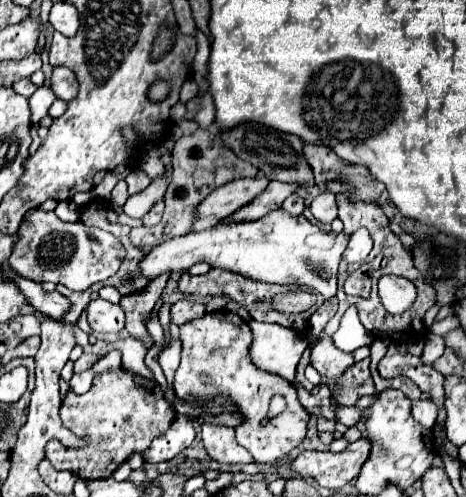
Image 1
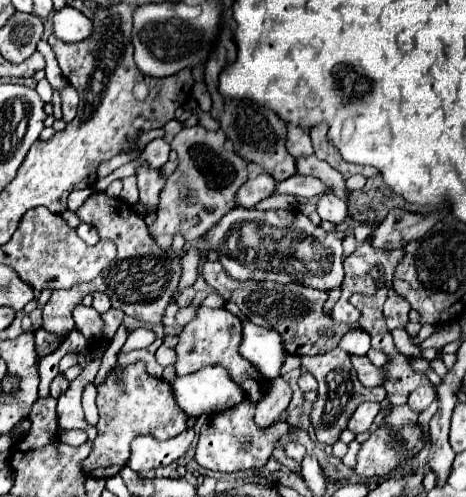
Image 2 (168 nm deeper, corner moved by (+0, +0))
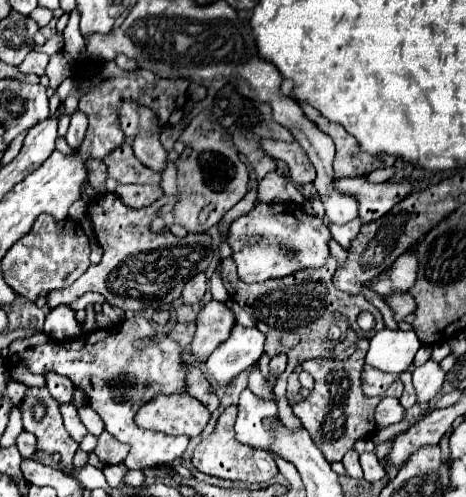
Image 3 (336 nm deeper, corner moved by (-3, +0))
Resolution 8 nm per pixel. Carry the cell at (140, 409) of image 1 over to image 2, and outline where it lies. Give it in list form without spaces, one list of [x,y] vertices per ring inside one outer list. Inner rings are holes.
[[[144,361],[128,365],[122,373],[122,383],[108,375],[108,381],[98,387],[96,405],[100,411],[100,433],[92,443],[90,455],[84,459],[84,473],[90,477],[114,477],[126,465],[130,455],[130,441],[138,435],[152,435],[156,439],[170,439],[188,429],[190,415],[186,415],[172,393],[172,385],[152,377],[146,371]],[[98,467],[106,467],[106,473],[92,473]]]

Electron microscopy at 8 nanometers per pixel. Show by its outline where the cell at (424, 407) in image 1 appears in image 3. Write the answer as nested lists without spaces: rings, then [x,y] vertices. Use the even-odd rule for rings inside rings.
[[[427,361],[425,365],[413,371],[413,387],[417,393],[417,403],[431,403],[445,383],[445,371],[439,369],[435,361]]]

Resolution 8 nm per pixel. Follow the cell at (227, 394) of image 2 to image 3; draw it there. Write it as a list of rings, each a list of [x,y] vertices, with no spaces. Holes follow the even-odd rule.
[[[235,325],[231,337],[219,345],[205,363],[207,375],[219,389],[229,387],[229,383],[245,369],[255,365],[265,353],[265,335],[255,327]]]

